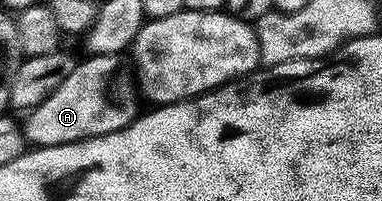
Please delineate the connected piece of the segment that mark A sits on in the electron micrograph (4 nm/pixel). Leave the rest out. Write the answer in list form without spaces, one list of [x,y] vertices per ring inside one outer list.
[[[95,54],[75,65],[72,73],[46,97],[43,102],[25,115],[24,138],[35,147],[63,146],[69,142],[82,142],[108,132],[116,132],[134,121],[140,113],[134,99],[135,87],[126,78],[118,78],[119,55]]]

